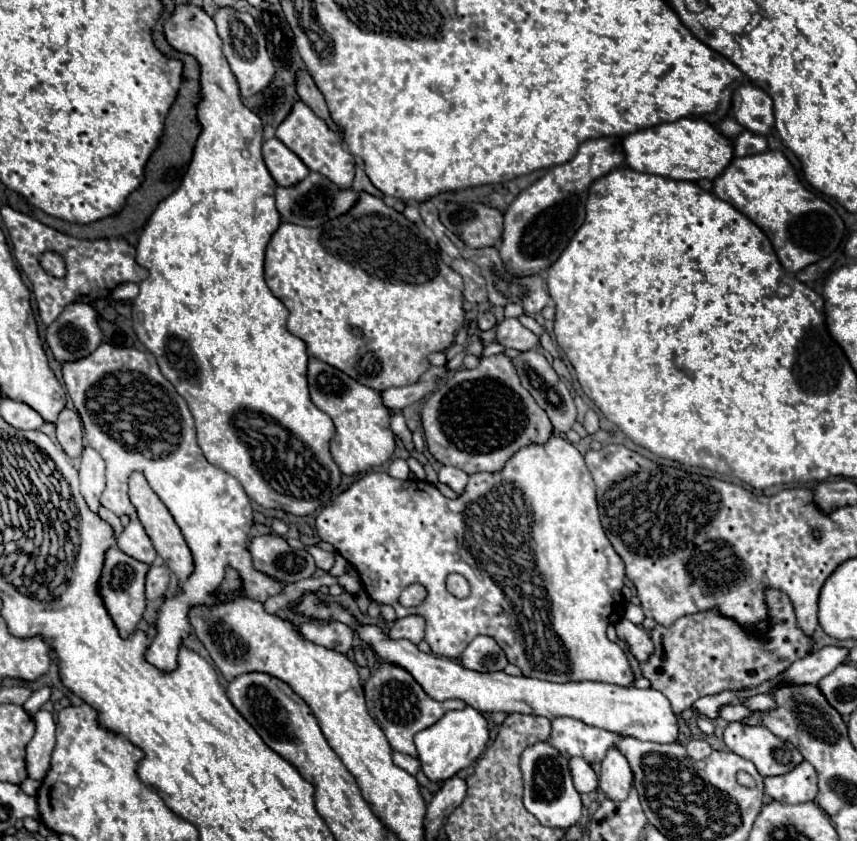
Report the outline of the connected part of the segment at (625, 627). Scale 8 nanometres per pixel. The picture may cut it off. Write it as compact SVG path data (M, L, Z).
M621 618L615 624L615 630L617 630L619 640L629 648L629 652L639 662L645 662L649 658L649 654L653 652L653 642L649 638L649 632L643 626L637 626L637 624L629 622L627 618Z

